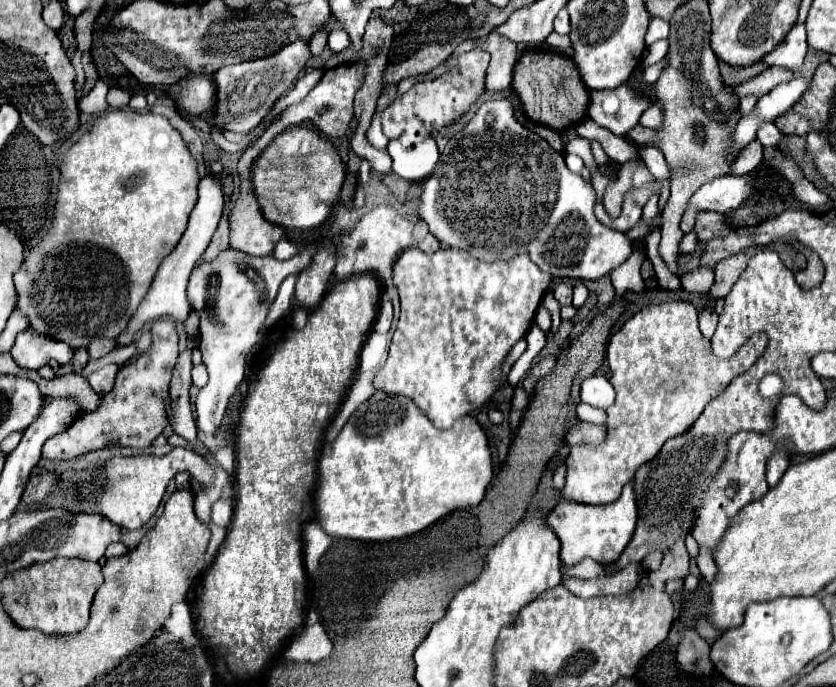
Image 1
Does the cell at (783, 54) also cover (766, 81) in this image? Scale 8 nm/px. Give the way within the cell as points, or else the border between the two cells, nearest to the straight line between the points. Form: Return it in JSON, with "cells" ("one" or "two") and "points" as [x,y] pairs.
{"cells":"two","points":[[768,67],[786,68],[787,70],[790,70],[795,76]]}

